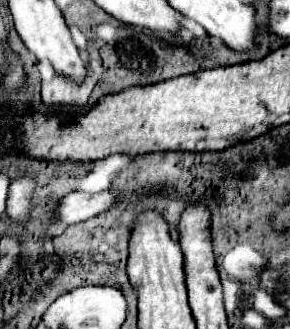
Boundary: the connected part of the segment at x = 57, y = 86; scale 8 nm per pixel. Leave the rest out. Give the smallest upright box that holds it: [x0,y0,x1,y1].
[41,70,97,106]

